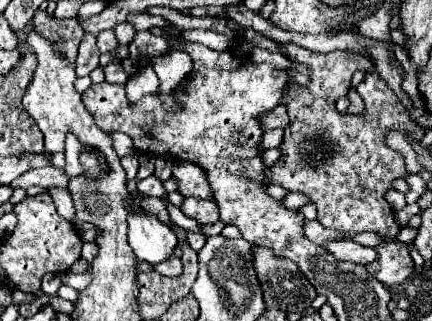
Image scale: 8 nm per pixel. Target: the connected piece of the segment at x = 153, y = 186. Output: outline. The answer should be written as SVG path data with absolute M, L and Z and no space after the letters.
M150 176L150 178L146 178L146 180L140 180L140 182L138 182L138 190L140 190L142 194L146 194L146 196L158 196L158 198L160 198L160 194L168 196L166 190L164 190L164 186L162 186L162 182L160 182L156 176Z

